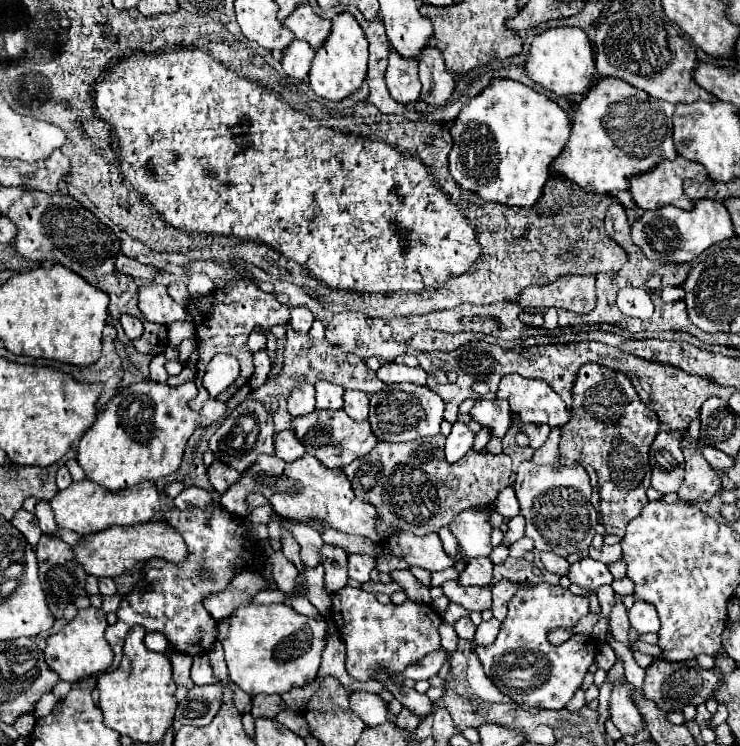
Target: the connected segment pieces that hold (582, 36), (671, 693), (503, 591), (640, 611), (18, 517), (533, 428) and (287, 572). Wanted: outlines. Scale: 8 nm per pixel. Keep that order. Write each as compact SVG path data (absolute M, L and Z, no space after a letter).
M549 27L543 33L535 35L529 57L525 61L525 73L531 81L561 97L567 97L571 93L587 93L589 85L593 85L593 81L597 79L587 33L579 27Z
M655 659L653 665L647 669L645 675L645 685L643 685L643 695L651 701L655 701L661 709L665 711L679 711L685 705L693 703L699 705L707 701L719 681L719 673L713 669L703 669L695 659L689 661L665 661L665 659Z
M501 579L501 581L497 581L497 583L491 587L491 591L493 591L493 607L491 607L491 611L493 611L493 617L495 617L497 621L503 621L503 619L505 619L505 615L507 615L507 605L509 605L513 593L515 593L519 587L521 587L521 585L515 583L515 581L511 581L511 579Z
M635 601L635 605L629 609L629 621L637 633L657 633L659 631L657 611L653 609L653 605L645 601Z
M19 509L11 523L29 539L31 545L37 545L41 537L41 529L39 529L39 519L35 517L35 513L27 513L25 509Z
M513 417L513 425L515 425L515 427L519 427L519 429L529 437L529 447L533 447L533 449L541 447L541 445L547 441L547 435L549 435L549 431L551 431L551 427L549 427L549 425L523 423L523 421L519 421L517 417Z
M281 551L273 552L269 559L273 567L273 579L278 585L278 589L285 592L286 595L291 595L293 585L298 576L296 567L283 555Z

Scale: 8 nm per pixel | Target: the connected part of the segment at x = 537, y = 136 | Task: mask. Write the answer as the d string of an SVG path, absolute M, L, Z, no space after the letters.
M491 79L491 83L475 95L457 115L451 125L453 147L449 153L449 171L457 185L477 193L485 201L531 207L539 197L543 183L549 177L551 161L561 153L571 135L571 123L565 111L543 93L511 79Z

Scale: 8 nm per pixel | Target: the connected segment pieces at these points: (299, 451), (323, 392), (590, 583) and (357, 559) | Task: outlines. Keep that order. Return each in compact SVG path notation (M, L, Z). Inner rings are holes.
M287 429L275 435L275 455L283 457L283 461L299 459L303 453L305 453L305 447L299 443L293 429Z
M319 381L315 385L317 409L341 409L343 407L343 387L331 381Z
M583 557L577 563L573 563L569 567L569 581L583 587L583 589L591 589L595 591L601 585L609 585L613 583L613 575L609 571L609 567L601 561L595 561L591 557Z
M351 553L349 555L349 577L357 579L359 583L369 581L369 573L377 567L377 559L365 553Z

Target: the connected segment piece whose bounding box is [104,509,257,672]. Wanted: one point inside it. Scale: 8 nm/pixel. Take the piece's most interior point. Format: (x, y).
(215, 540)

